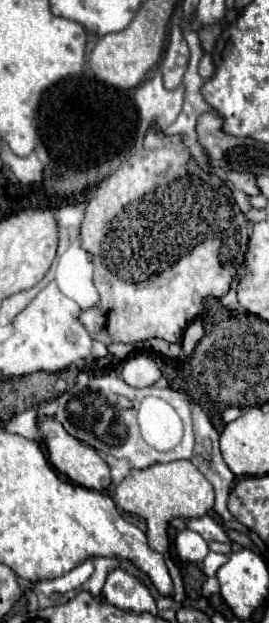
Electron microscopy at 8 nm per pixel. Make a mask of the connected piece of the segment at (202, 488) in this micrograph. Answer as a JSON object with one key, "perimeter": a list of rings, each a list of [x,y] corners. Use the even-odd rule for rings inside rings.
{"perimeter":[[[189,460],[156,464],[142,470],[134,469],[131,472],[131,475],[126,477],[120,485],[116,485],[114,501],[122,511],[134,513],[134,515],[146,519],[148,545],[168,559],[166,565],[168,565],[170,577],[174,581],[174,595],[172,597],[174,597],[174,601],[182,603],[182,599],[184,599],[182,575],[180,575],[180,569],[176,567],[176,563],[170,561],[170,557],[168,557],[168,551],[170,551],[170,547],[168,547],[168,523],[176,517],[194,519],[194,517],[206,515],[214,505],[214,489]]]}

